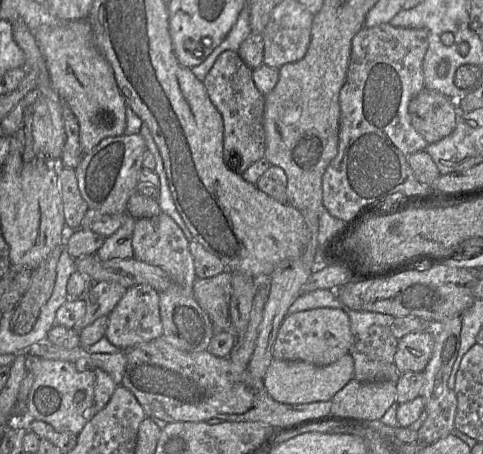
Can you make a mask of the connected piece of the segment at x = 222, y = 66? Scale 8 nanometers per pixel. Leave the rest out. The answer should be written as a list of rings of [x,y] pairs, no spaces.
[[[222,52],[202,81],[207,94],[223,118],[223,153],[231,169],[242,174],[251,164],[264,157],[265,131],[263,114],[265,96],[257,89],[250,67],[237,52]]]

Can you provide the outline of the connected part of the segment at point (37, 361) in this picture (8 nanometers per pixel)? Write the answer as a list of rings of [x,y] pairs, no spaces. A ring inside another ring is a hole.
[[[26,358],[26,367],[32,370],[34,380],[29,391],[25,415],[30,420],[41,420],[50,424],[58,432],[78,435],[106,406],[117,387],[112,377],[98,367],[79,370],[75,363],[41,358]],[[79,391],[85,394],[82,401],[76,400]]]

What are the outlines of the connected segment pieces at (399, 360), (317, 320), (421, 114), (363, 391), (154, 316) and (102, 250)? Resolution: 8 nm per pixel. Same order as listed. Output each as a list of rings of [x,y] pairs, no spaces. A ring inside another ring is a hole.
[[[433,329],[411,332],[400,338],[394,356],[398,372],[423,372],[431,358],[433,346]]]
[[[315,308],[288,314],[273,345],[273,360],[304,361],[317,366],[336,362],[349,353],[353,334],[347,314],[335,308]]]
[[[424,88],[410,101],[408,113],[412,126],[431,144],[453,132],[460,112],[455,100]]]
[[[353,378],[330,400],[330,413],[349,422],[380,420],[396,402],[396,394],[393,382],[362,383]]]
[[[138,284],[128,288],[109,314],[106,337],[121,350],[128,350],[138,344],[162,337],[163,326],[160,318],[159,292],[148,285]]]
[[[130,215],[123,224],[110,236],[106,237],[103,245],[96,251],[96,255],[101,260],[111,260],[115,258],[132,258],[132,234],[136,219]]]

